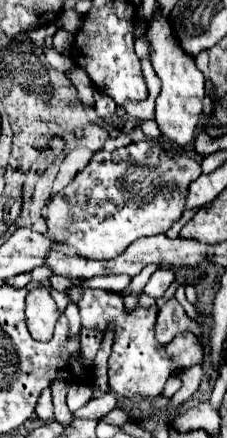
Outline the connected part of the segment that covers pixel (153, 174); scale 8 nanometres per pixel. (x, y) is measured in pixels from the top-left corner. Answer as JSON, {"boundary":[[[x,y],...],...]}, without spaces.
{"boundary":[[[136,142],[114,152],[100,150],[92,156],[88,166],[76,174],[74,180],[50,200],[46,210],[46,220],[50,226],[48,236],[52,240],[58,240],[60,244],[76,248],[84,258],[110,260],[114,256],[120,256],[134,240],[142,236],[164,234],[182,216],[182,212],[186,210],[188,186],[200,174],[202,168],[196,160],[188,158],[186,154],[168,152],[152,142]]]}

